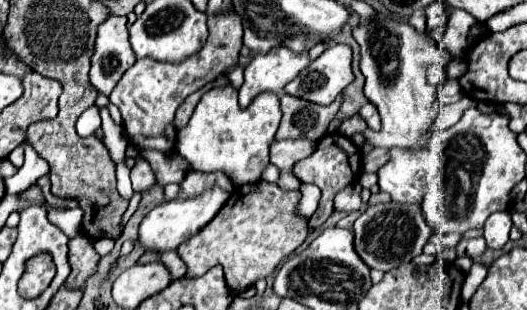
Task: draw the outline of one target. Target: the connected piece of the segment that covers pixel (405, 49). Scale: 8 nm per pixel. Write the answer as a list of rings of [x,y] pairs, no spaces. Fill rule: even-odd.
[[[379,16],[369,24],[361,24],[353,32],[355,40],[361,44],[361,72],[365,76],[365,96],[381,112],[383,128],[378,132],[367,128],[365,138],[381,148],[409,148],[423,150],[431,136],[431,124],[437,116],[433,110],[435,98],[443,82],[447,80],[446,66],[449,56],[441,52],[437,42],[427,40],[427,34],[415,32],[405,22],[389,22]],[[437,72],[437,76],[429,76]]]

